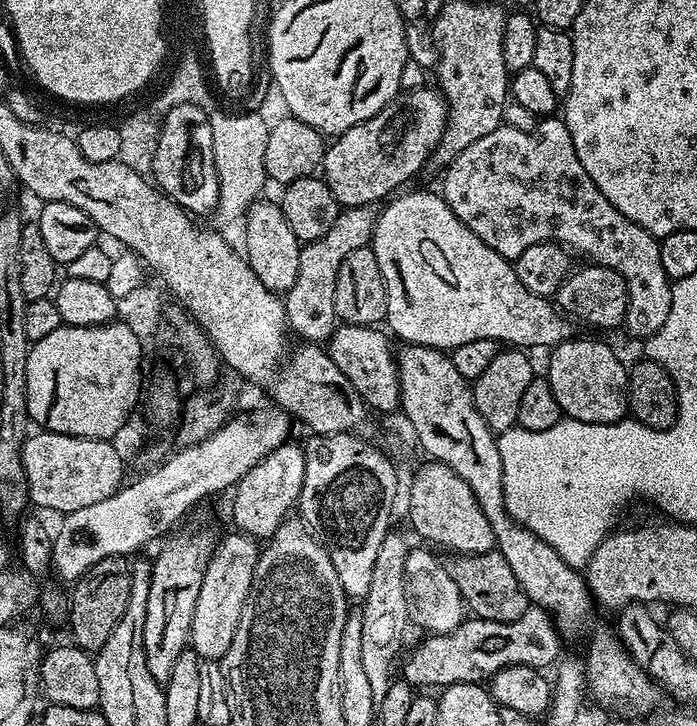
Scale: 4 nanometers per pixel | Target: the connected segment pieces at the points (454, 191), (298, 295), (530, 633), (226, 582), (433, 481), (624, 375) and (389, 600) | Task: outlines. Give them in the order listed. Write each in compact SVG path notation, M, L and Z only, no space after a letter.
M541 119L531 132L512 129L503 123L498 130L486 134L486 138L470 142L470 146L466 146L466 150L443 169L442 176L442 195L450 210L454 210L461 222L470 226L486 246L513 262L520 257L522 250L530 250L535 244L559 244L577 257L589 256L589 261L622 274L622 282L628 287L623 327L628 328L630 335L647 338L662 328L662 322L666 322L666 314L670 312L673 281L668 279L666 270L662 270L660 240L642 230L642 226L630 222L626 214L618 214L610 198L594 186L590 174L586 174L582 162L578 162L574 140L570 138L563 119Z
M372 206L344 208L334 218L334 226L330 226L330 230L326 230L326 234L322 234L322 238L307 241L301 247L298 258L298 276L294 278L294 284L290 286L290 290L283 293L282 296L284 317L288 320L288 331L293 337L301 336L299 339L304 342L324 342L327 341L333 329L338 326L338 317L334 306L334 286L338 282L338 266L342 266L346 254L371 245L377 215L377 209Z
M535 606L529 607L522 618L514 622L468 618L454 632L425 635L425 640L408 657L403 657L402 680L416 690L428 690L431 684L437 684L437 689L443 690L450 684L484 684L491 681L498 670L510 666L548 670L561 659L560 636L556 631L557 625L549 619L544 609Z
M232 530L229 536L219 537L214 554L206 566L202 586L198 590L198 602L194 606L192 619L190 648L201 661L223 661L226 650L230 650L230 642L234 642L234 630L242 614L242 606L252 588L260 549L261 545L253 537L245 536L239 530Z
M424 462L416 472L412 485L408 488L408 520L412 528L424 540L429 540L429 545L437 544L440 548L449 548L449 553L461 556L473 556L490 552L496 548L494 530L490 530L490 522L486 522L486 514L482 514L482 506L478 506L478 498L474 498L474 490L450 470L450 466L437 464L435 462Z
M563 340L547 353L548 373L546 379L554 398L558 398L561 413L569 420L591 424L614 424L625 419L628 412L628 368L616 357L616 352L600 340Z
M396 530L389 531L382 546L378 546L378 554L374 558L374 574L370 574L370 590L366 590L361 603L364 605L358 609L362 626L362 658L366 666L366 679L370 682L372 697L378 706L382 698L386 698L389 684L393 683L392 659L396 655L397 657L401 655L400 647L404 644L404 631L410 628L406 595L403 590L409 551L410 544L407 544Z

